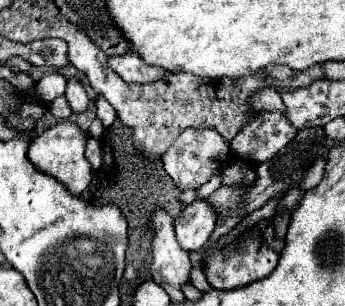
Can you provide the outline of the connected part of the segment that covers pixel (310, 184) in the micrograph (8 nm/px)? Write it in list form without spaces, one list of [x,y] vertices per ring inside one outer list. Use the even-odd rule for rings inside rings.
[[[318,159],[306,172],[306,176],[300,181],[300,184],[296,184],[292,188],[302,188],[303,190],[309,190],[316,187],[324,177],[326,160]]]

